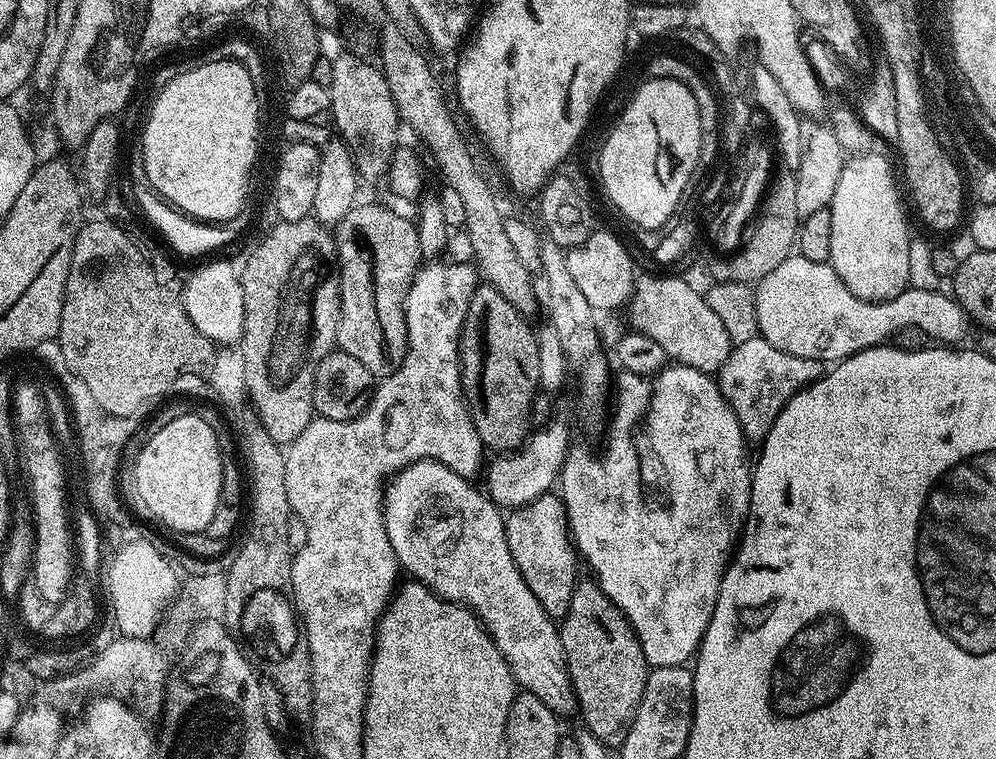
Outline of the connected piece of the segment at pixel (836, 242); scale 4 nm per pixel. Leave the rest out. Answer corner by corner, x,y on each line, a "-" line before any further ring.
873,150
863,156
852,156
845,163
838,178
838,190
830,205
830,263
833,270
852,293
863,300
889,300
909,287
910,278
910,233
904,214
900,210
900,196
896,193
898,184
889,179
885,159
879,151

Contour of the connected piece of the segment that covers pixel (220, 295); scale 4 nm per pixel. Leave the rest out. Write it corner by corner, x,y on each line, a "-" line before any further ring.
228,260
202,265
182,287
182,299
190,322
194,322
198,331
213,345
239,345
244,333
244,299
237,265

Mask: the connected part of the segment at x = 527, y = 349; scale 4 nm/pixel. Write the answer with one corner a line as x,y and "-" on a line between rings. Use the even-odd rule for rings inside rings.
484,282
472,292
466,318
460,331
460,385
464,387
464,402
478,430
485,449
496,454
516,451
530,435
530,406
540,387
538,376
538,346
536,332
530,328
525,313
518,311
491,284

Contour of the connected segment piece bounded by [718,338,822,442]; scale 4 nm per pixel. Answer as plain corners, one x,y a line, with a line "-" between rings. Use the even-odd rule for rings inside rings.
762,338
744,340
733,347
718,373
720,392
726,402
736,411
738,422
742,426
745,437
749,441
763,441
770,430
774,418
786,406
786,402
801,388
819,380
822,375
822,364
819,360
802,358
794,354
786,354
786,350
778,350
778,346
770,346

